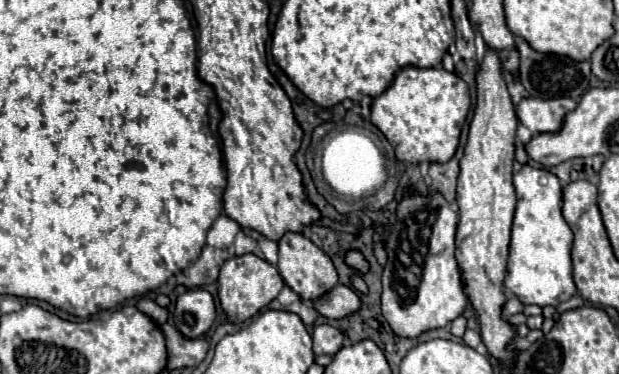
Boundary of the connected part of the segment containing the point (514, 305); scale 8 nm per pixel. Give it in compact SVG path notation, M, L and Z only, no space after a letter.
M505 292L505 294L507 294L507 304L505 304L505 308L503 308L503 314L505 314L505 316L513 316L513 314L517 314L517 312L523 312L521 300L519 300L517 296L513 296L513 292Z

